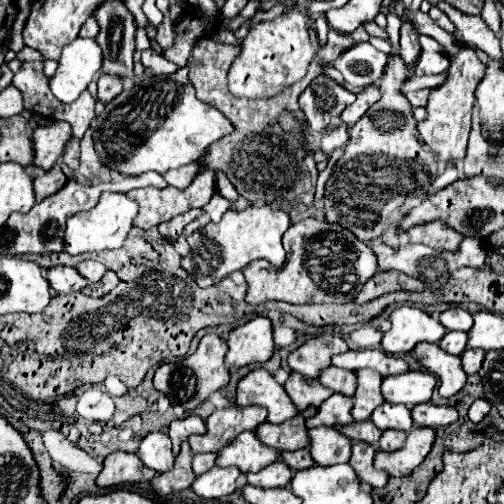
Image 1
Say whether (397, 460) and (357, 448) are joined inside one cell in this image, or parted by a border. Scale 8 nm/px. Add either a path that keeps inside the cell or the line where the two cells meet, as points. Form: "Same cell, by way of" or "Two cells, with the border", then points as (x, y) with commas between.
Two cells, with the border (378, 449), (374, 459), (375, 468), (385, 471), (391, 478)

